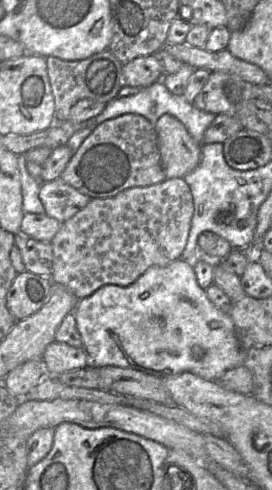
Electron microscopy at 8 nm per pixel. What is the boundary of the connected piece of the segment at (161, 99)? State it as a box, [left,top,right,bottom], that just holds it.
[60,79,216,143]

